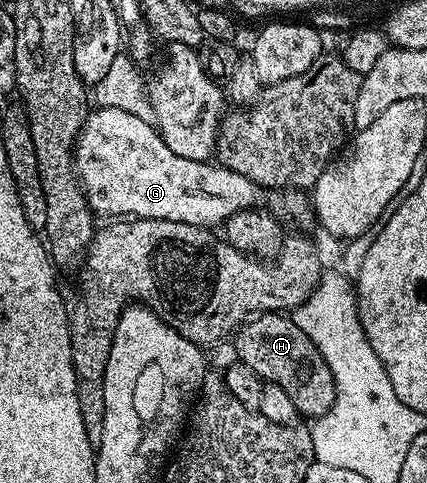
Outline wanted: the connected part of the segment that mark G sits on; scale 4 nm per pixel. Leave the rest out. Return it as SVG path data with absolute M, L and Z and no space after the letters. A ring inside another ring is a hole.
M97 106L89 114L84 128L76 137L74 162L80 188L84 190L84 196L97 216L158 218L210 229L227 222L229 217L238 215L242 210L253 208L260 194L258 186L241 174L208 161L191 161L190 158L170 153L170 145L162 141L159 131L151 122L122 109Z

